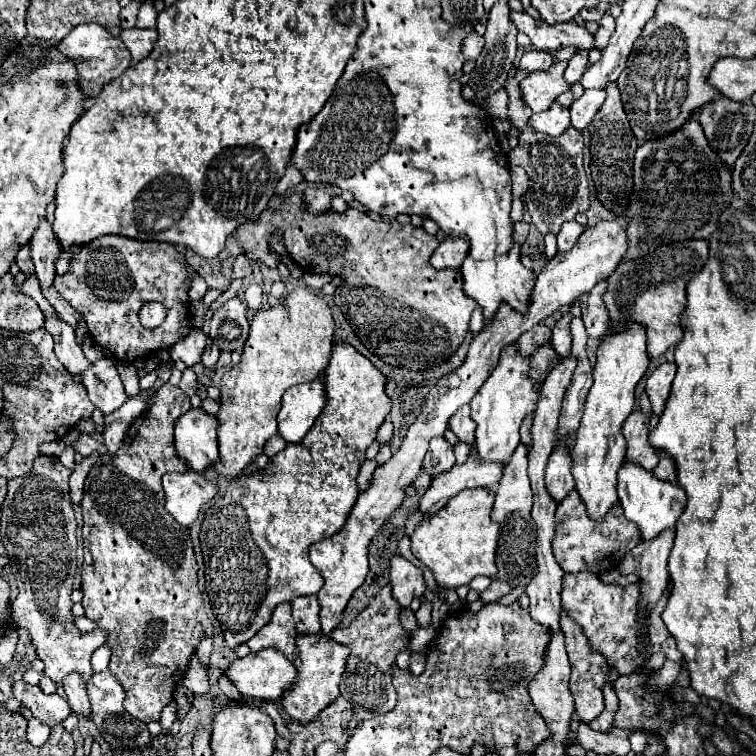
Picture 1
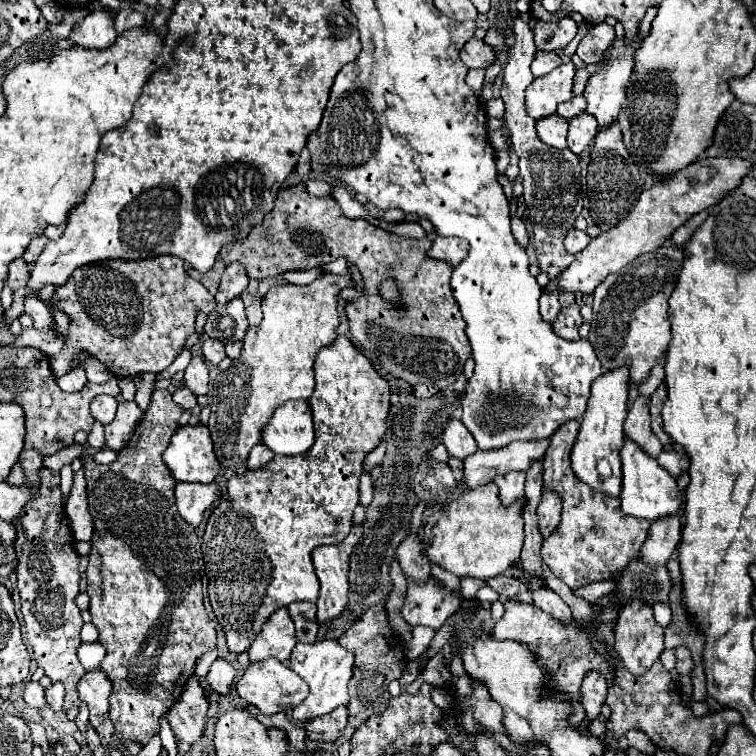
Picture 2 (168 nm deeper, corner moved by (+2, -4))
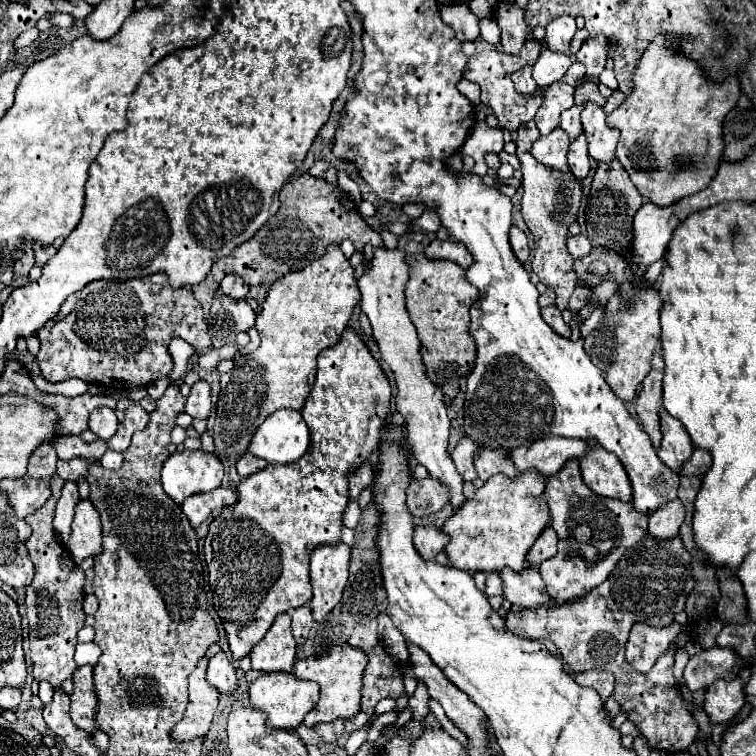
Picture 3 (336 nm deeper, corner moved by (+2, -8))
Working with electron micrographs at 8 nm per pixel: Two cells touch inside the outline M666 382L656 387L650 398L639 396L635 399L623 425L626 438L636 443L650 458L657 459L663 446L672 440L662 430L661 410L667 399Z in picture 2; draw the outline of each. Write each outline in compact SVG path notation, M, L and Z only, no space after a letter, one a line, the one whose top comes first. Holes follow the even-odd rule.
M666 382L661 383L656 387L656 391L652 393L648 401L649 414L650 414L650 428L655 437L659 439L662 445L671 444L672 440L662 430L662 415L661 410L667 399L667 386Z
M639 396L635 399L623 425L626 438L636 443L650 458L657 459L663 450L659 439L655 437L650 428L650 414L648 397Z

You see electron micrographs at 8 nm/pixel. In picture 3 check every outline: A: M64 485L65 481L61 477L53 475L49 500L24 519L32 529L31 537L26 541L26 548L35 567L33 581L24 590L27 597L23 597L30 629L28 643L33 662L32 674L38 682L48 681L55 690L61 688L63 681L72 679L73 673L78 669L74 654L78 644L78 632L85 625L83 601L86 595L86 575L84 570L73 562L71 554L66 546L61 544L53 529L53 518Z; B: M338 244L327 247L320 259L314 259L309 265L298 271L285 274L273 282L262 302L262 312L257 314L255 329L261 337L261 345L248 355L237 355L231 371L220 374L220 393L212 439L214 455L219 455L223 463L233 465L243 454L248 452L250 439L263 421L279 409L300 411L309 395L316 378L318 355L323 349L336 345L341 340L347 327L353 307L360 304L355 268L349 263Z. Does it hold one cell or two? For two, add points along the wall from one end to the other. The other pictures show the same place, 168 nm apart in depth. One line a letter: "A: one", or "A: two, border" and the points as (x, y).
A: one
B: one

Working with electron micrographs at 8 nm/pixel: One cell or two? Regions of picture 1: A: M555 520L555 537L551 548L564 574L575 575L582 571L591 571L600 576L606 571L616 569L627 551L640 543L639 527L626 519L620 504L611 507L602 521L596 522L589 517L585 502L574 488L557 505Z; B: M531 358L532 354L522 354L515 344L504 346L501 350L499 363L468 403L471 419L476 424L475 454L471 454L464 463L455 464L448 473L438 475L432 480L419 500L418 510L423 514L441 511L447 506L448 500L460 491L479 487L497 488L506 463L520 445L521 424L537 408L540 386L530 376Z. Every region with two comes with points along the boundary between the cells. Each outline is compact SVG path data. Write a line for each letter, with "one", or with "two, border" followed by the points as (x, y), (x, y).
A: one
B: two, border (474, 454), (484, 461), (495, 461), (505, 464)

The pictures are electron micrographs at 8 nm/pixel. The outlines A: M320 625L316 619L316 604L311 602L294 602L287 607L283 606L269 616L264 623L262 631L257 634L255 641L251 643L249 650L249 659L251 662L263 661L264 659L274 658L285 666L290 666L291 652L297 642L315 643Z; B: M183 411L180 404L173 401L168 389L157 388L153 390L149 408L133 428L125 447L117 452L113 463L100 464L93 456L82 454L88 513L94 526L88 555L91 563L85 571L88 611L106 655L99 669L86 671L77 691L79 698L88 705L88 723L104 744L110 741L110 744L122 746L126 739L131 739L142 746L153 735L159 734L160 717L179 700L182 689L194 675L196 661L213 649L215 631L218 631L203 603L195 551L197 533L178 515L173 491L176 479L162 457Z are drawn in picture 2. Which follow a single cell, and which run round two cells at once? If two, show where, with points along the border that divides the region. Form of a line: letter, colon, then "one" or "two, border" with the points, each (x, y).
A: two, border (287, 607), (288, 615), (294, 624), (295, 637), (298, 641)
B: two, border (99, 668), (111, 683), (108, 715), (114, 725), (113, 742)

